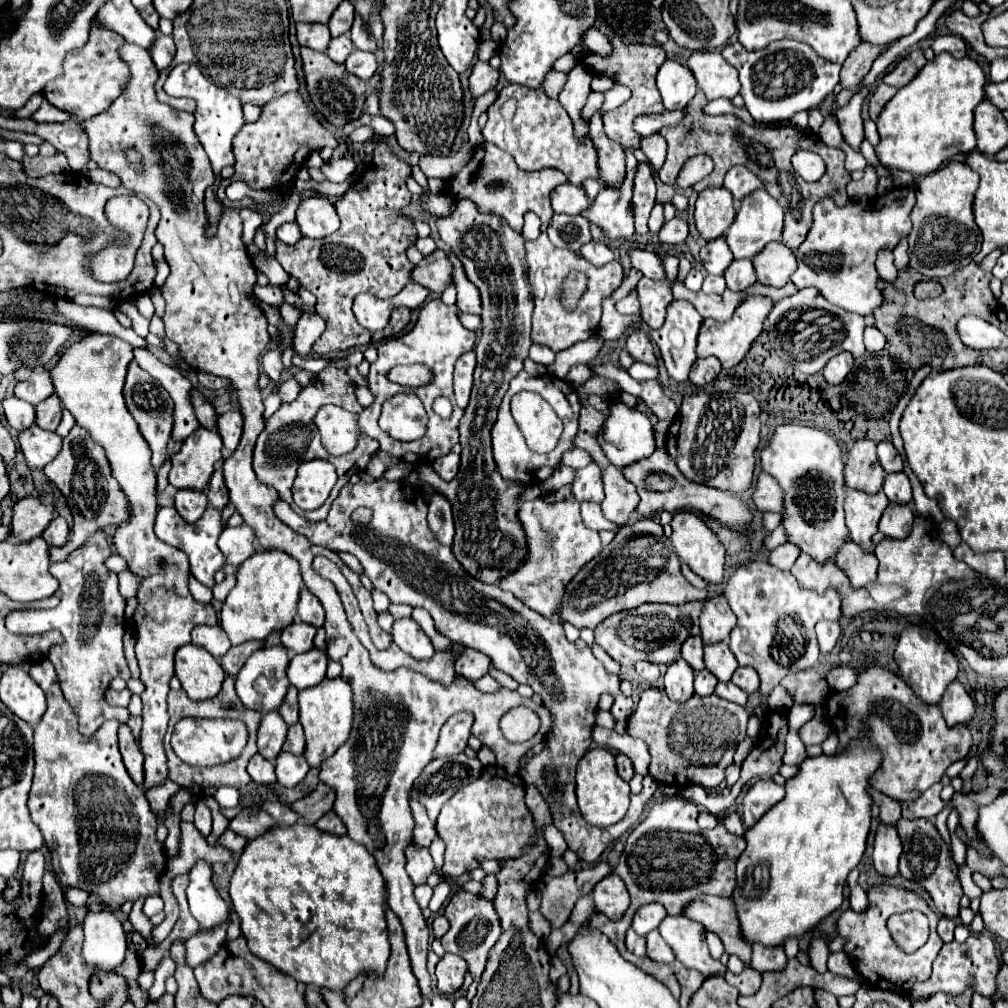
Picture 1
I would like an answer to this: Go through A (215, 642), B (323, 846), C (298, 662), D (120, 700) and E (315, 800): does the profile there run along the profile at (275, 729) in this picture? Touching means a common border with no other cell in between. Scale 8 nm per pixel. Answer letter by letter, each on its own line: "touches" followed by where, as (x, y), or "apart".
A: apart
B: apart
C: apart
D: apart
E: apart

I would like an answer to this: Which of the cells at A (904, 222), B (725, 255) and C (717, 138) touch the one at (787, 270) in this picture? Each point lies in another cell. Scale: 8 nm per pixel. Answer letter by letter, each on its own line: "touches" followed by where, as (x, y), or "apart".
A: touches (796, 267)
B: apart
C: touches (786, 245)

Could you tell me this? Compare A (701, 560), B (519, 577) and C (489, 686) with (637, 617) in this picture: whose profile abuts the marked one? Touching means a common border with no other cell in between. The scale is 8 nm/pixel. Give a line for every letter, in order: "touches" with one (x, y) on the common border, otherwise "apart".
A: apart
B: apart
C: apart

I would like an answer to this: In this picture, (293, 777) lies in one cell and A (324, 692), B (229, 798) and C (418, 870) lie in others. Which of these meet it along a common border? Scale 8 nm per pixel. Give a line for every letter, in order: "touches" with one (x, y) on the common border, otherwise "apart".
A: touches (306, 761)
B: apart
C: apart

